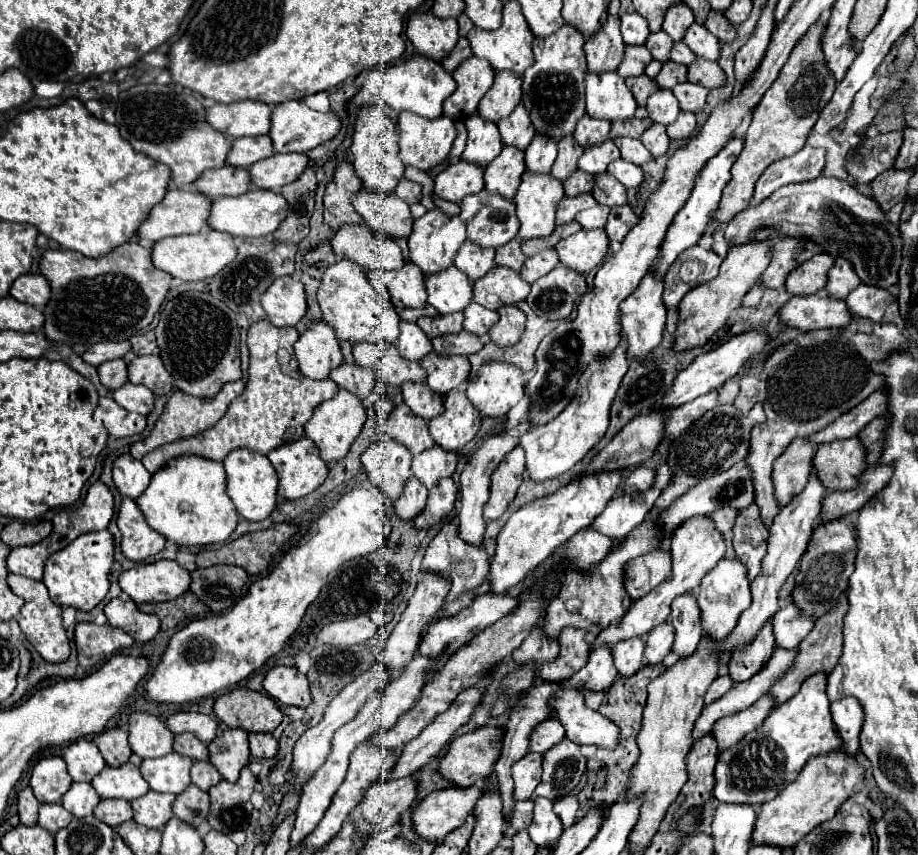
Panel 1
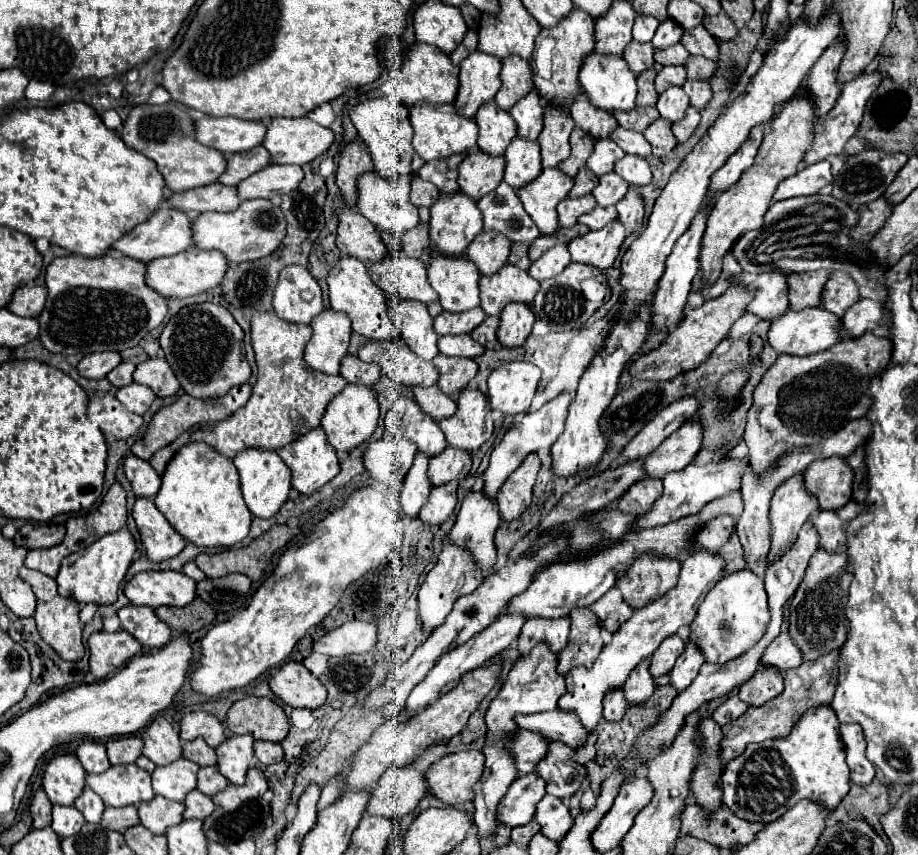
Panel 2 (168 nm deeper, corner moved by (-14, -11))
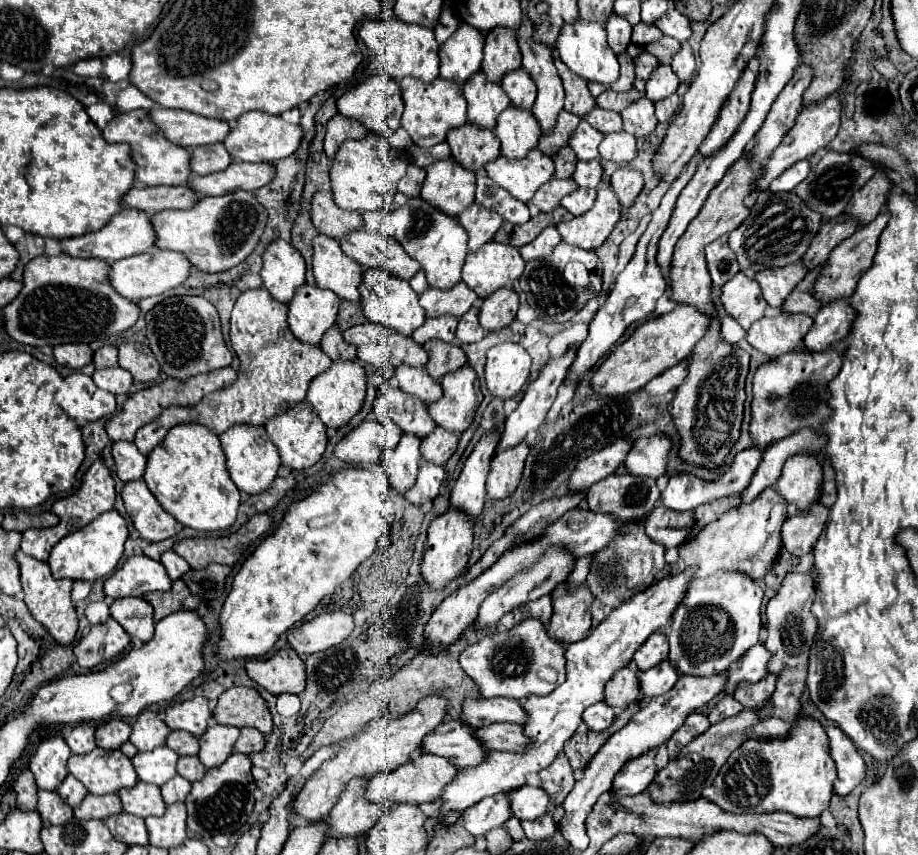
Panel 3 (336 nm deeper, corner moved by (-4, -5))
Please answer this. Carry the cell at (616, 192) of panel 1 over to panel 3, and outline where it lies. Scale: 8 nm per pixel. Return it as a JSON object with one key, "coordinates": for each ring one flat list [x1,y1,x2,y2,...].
{"coordinates":[[579,160,577,168,573,172,573,180,581,188,597,190,601,186,601,174,603,174,603,168,601,168,599,160,587,160,587,162]]}

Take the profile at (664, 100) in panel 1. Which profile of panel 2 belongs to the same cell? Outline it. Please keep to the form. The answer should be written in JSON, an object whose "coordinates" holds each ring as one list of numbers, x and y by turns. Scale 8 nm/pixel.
{"coordinates":[[669,88,667,92,663,92,659,96,659,102,655,108,659,110,661,118,675,124,685,118,685,112,689,108,689,100,687,100,687,94,683,92,683,88]]}

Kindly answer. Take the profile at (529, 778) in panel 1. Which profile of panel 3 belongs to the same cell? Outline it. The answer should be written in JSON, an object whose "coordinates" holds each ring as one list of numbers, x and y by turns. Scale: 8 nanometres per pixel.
{"coordinates":[[495,794,493,798,485,798,477,802,473,810,465,812,463,828,471,836,483,836,493,828,503,826,509,816,509,802,505,802,505,794]]}

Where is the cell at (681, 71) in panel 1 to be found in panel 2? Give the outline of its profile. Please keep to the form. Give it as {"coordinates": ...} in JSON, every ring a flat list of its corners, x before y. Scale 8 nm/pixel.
{"coordinates":[[665,66,655,78,655,88,659,94,663,94,671,86,683,86,685,80,687,80,687,76,684,66]]}

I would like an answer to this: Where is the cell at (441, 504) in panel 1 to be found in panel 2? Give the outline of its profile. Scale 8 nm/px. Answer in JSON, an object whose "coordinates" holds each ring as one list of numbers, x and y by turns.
{"coordinates":[[443,484,439,488,431,490,427,508,423,512,425,524,429,526,439,526,443,524,455,510,457,506,457,484]]}

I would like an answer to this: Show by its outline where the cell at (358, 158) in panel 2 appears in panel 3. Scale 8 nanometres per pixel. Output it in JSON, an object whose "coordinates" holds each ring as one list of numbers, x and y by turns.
{"coordinates":[[335,114,329,122,327,122,327,134,325,134,325,154,329,156,329,160,333,160,333,154,337,152,337,148,341,146,343,140,353,138,353,140,361,140,369,134,369,130,357,122,355,118,347,118,341,114]]}

